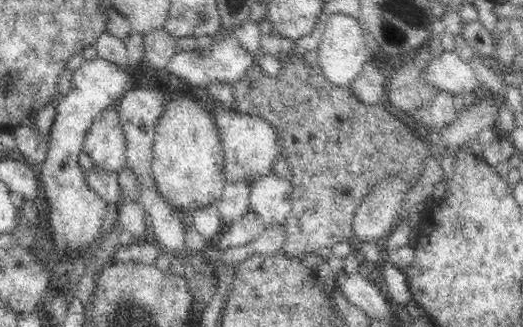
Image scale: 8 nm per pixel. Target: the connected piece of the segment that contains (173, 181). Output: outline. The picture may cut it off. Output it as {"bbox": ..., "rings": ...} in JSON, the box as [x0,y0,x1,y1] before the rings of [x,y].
{"bbox":[151,97,228,214],"rings":[[[187,97],[171,99],[167,103],[154,135],[151,167],[157,191],[175,209],[182,209],[189,214],[196,208],[215,204],[221,199],[228,179],[227,174],[225,174],[225,152],[219,133],[214,113],[211,113],[207,107],[203,107],[201,103],[191,101]]]}

